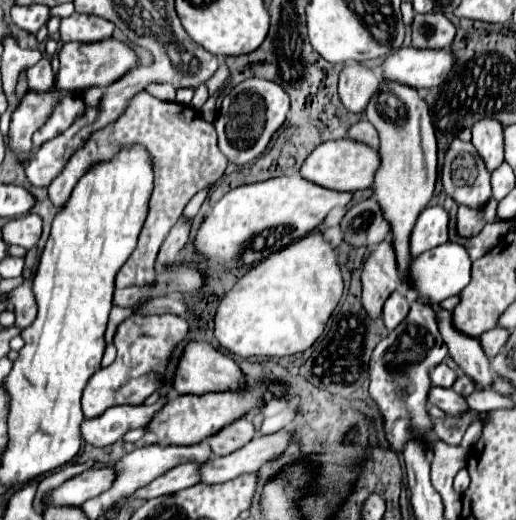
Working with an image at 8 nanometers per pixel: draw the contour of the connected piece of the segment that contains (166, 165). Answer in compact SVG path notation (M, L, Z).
M138 93L126 105L126 111L110 123L110 127L102 127L102 131L94 131L90 139L74 151L74 155L66 161L66 167L52 179L48 187L50 201L60 209L68 195L72 193L78 179L84 171L98 161L110 159L120 145L126 143L140 143L146 145L154 157L154 191L150 197L150 211L146 223L140 231L138 245L134 249L134 257L130 257L116 275L116 289L130 287L130 285L146 285L154 281L154 261L162 241L166 239L168 231L174 227L178 217L182 215L186 203L206 185L216 183L226 169L228 159L216 145L216 131L212 123L206 123L198 111L188 105L160 101L148 93Z

